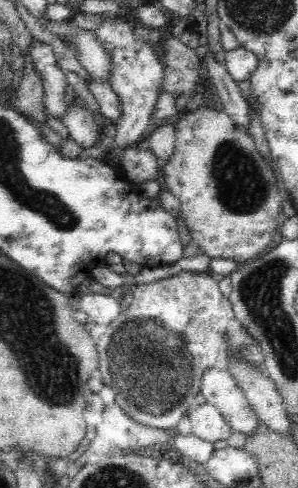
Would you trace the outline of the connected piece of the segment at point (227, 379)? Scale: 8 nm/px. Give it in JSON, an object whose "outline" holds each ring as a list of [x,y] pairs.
{"outline":[[[209,367],[201,375],[199,391],[206,402],[216,406],[231,429],[245,436],[256,429],[256,412],[227,369]]]}

